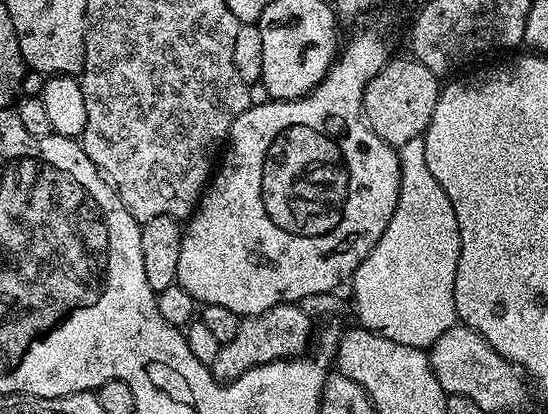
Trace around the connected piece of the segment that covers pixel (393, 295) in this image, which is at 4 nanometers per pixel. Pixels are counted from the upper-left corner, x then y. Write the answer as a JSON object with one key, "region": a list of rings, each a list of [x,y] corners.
{"region":[[[424,138],[408,141],[397,148],[397,152],[400,161],[400,197],[396,213],[392,213],[392,221],[388,221],[388,229],[384,229],[380,241],[376,241],[372,253],[364,257],[362,264],[353,273],[354,307],[358,310],[357,322],[361,326],[392,341],[400,341],[400,345],[428,349],[442,333],[459,322],[454,286],[462,252],[460,229],[452,201],[448,201],[448,193],[444,193],[440,181],[436,181],[428,169]]]}

